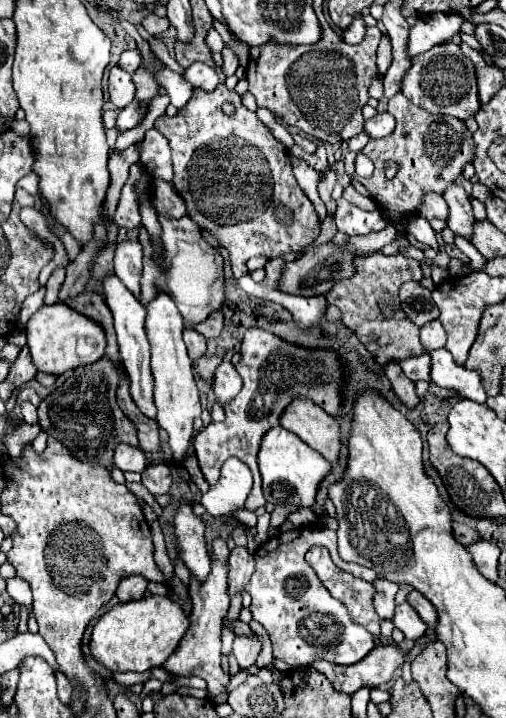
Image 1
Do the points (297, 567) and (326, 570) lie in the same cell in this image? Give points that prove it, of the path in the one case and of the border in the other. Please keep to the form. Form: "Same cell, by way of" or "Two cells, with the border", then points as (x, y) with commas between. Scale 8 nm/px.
Two cells, with the border (311, 549), (306, 553), (306, 561), (313, 567), (321, 582), (329, 590)

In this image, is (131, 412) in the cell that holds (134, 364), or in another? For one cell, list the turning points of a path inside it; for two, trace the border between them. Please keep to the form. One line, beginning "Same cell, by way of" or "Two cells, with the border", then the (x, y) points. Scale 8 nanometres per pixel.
Two cells, with the border (122, 369), (129, 377), (130, 395), (133, 402), (135, 402), (137, 408), (147, 418), (156, 420)

